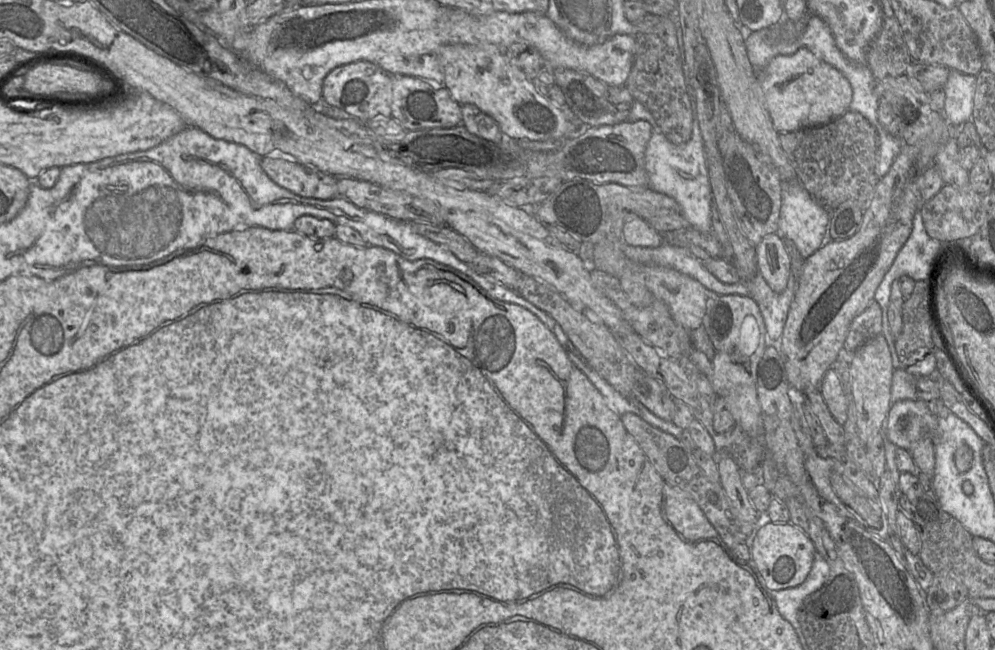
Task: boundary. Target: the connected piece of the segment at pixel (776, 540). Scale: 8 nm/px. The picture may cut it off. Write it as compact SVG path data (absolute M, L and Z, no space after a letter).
M766 522L751 542L751 563L768 590L799 586L807 578L815 557L815 546L808 535L790 522Z

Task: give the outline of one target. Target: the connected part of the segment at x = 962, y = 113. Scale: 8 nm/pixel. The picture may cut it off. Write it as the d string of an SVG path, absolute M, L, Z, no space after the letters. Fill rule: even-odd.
M950 70L943 87L945 106L942 114L952 127L963 126L972 120L976 77Z

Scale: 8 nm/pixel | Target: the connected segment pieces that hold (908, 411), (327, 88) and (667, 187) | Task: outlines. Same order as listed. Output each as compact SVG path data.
M900 400L891 405L887 416L886 438L897 447L910 450L920 440L931 438L936 444L939 437L939 419L922 400Z
M367 61L338 66L323 81L322 102L344 110L361 122L391 118L392 75Z
M634 100L627 121L637 120L645 120L653 128L645 152L645 168L649 178L648 187L675 199L681 208L681 214L691 224L692 228L705 234L712 233L713 194L698 122L694 119L692 135L689 141L675 145L663 134L649 110L641 102Z

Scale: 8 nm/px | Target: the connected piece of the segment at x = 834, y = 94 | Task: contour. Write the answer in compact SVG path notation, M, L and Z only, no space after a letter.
M805 47L792 55L774 57L758 74L758 79L766 108L778 133L824 125L844 114L852 101L852 88L846 77Z

